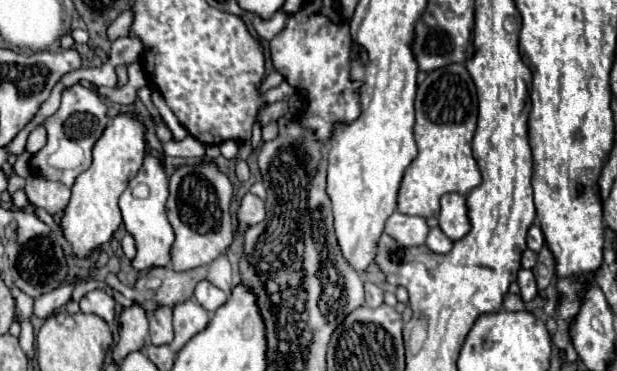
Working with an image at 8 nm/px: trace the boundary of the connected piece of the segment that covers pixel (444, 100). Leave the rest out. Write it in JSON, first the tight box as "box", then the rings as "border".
{"box":[397,64,481,218],"border":[[[449,64],[429,72],[417,88],[415,114],[415,140],[419,154],[403,174],[397,210],[431,218],[437,216],[439,198],[445,192],[465,196],[481,184],[481,172],[471,154],[471,140],[477,126],[477,92],[465,64]]]}

